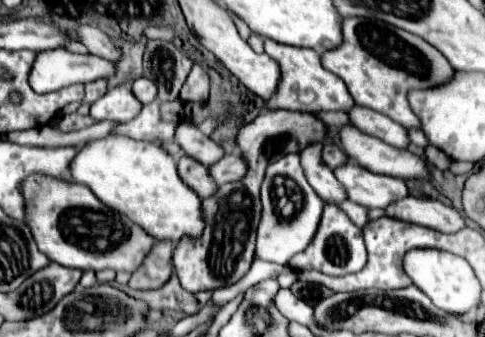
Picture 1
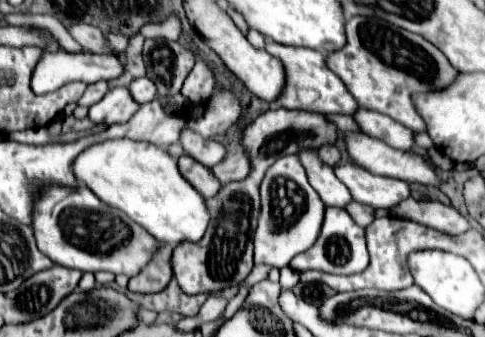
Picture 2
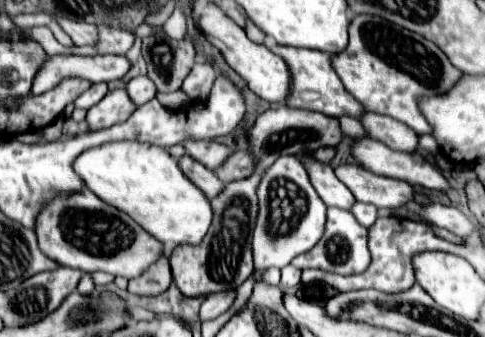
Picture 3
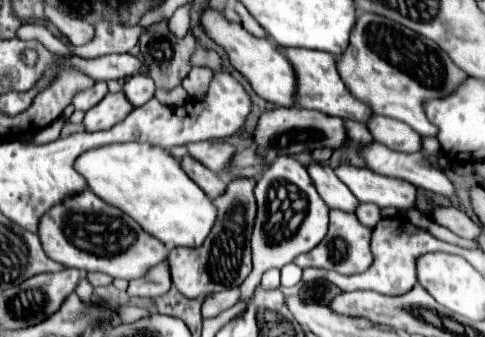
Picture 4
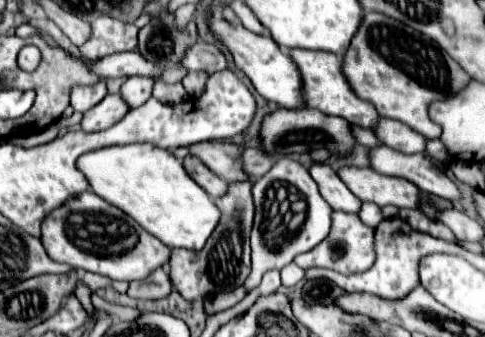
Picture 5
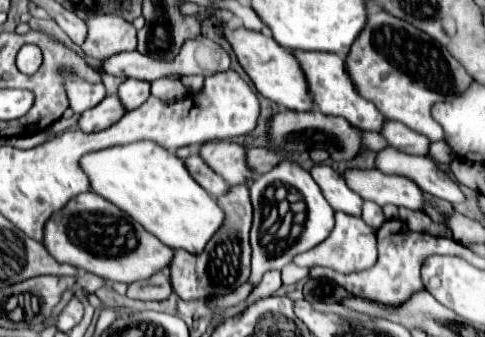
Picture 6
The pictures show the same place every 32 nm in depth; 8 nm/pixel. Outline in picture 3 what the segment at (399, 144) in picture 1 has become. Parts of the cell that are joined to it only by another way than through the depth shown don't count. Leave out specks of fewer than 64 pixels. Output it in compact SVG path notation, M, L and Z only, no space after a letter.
M364 112L364 116L360 116L358 120L362 122L362 126L370 138L380 140L394 150L414 152L418 146L418 134L394 118L388 118L384 114L376 114L376 112Z

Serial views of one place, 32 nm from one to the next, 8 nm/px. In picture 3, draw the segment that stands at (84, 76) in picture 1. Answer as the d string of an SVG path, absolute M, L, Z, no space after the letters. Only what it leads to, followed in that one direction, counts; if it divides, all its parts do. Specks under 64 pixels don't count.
M56 54L48 56L44 64L40 66L40 72L36 74L36 80L32 82L34 94L44 94L60 80L66 78L84 78L88 82L110 82L122 78L130 70L130 62L126 56L66 56Z

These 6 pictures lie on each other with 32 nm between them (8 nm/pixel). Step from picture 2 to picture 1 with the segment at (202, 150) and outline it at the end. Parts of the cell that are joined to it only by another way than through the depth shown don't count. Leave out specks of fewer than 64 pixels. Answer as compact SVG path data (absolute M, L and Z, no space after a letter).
M190 122L178 124L176 142L190 158L198 160L204 166L212 166L216 160L224 156L224 150L216 142L212 142L208 136L202 136L202 132Z

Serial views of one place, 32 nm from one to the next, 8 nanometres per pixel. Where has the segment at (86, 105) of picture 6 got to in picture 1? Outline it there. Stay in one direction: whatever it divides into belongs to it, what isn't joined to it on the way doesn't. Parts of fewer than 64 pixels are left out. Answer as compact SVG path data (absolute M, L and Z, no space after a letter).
M100 78L100 80L94 80L92 84L86 84L84 88L86 88L84 102L92 104L92 102L96 102L100 96L104 96L104 94L106 94L106 80L104 80L104 78Z

